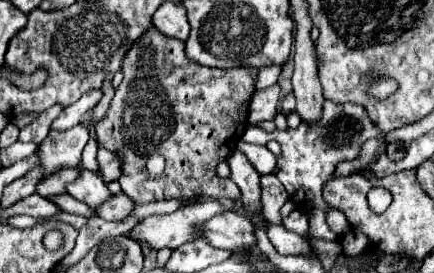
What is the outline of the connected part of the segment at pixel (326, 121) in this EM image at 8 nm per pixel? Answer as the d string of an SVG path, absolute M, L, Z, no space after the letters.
M325 99L321 119L315 121L315 125L307 125L305 121L301 121L297 129L273 132L266 132L258 126L249 126L242 140L258 145L266 145L271 140L281 143L283 153L277 157L277 167L279 167L277 177L285 185L289 199L297 203L297 209L307 213L309 235L325 241L339 241L341 235L327 225L329 205L327 201L323 201L323 185L329 179L333 179L337 163L359 159L363 143L381 137L383 133L379 133L379 127L367 117L363 105L333 105L333 101Z

